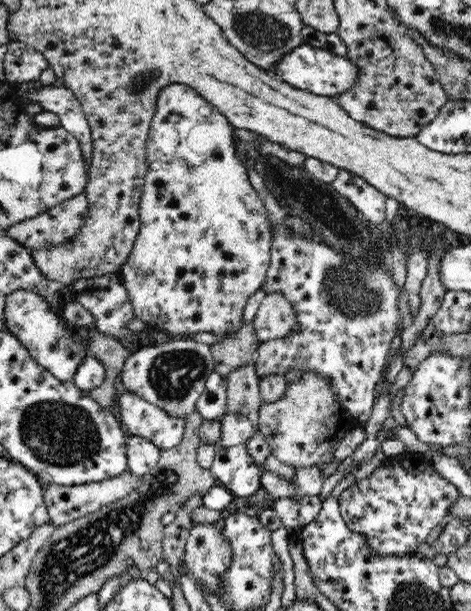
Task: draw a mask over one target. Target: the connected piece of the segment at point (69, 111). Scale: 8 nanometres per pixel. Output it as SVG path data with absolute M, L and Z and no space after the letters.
M43 85L29 91L25 98L27 102L37 103L43 109L55 113L60 119L60 125L78 139L84 159L92 157L90 125L81 104L70 89Z

